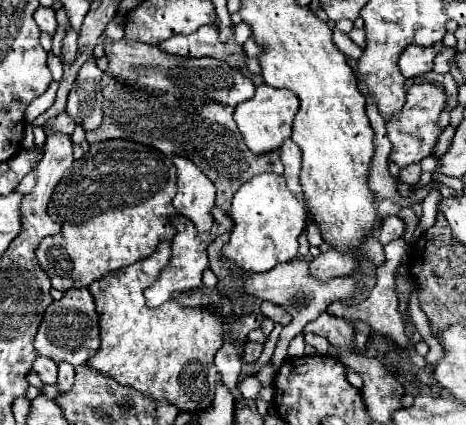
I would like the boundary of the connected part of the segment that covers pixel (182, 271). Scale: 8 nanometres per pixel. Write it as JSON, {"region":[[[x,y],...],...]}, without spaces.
{"region":[[[214,206],[212,218],[214,218],[214,224],[212,224],[210,232],[206,232],[206,234],[198,234],[196,226],[194,226],[186,216],[174,216],[174,218],[170,218],[170,224],[176,228],[176,236],[172,238],[172,260],[170,260],[170,264],[160,272],[158,282],[156,282],[154,286],[150,286],[150,288],[144,290],[146,304],[148,304],[150,308],[152,308],[152,306],[160,306],[160,304],[164,304],[166,300],[170,300],[174,292],[186,292],[186,290],[198,288],[198,286],[202,284],[202,272],[208,268],[208,256],[206,256],[208,244],[210,244],[214,238],[222,236],[222,232],[232,230],[232,226],[234,226],[230,212],[222,210],[220,206]]]}

